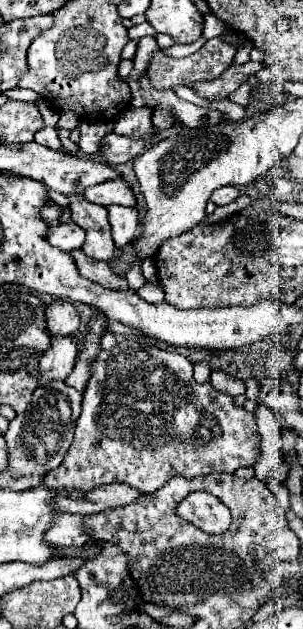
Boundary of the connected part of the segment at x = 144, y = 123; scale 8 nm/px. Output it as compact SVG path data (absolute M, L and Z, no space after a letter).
M127 107L115 123L115 133L137 137L137 139L149 137L153 133L151 113L153 109L147 109L147 107Z

